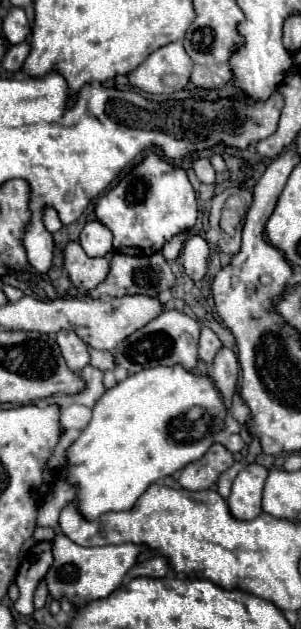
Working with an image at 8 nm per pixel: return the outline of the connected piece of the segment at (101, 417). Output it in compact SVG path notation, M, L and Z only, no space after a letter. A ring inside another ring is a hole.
M180 364L146 368L128 376L114 388L106 390L92 412L94 416L90 424L68 448L66 462L66 476L78 486L78 508L88 520L96 520L100 514L112 510L130 510L150 484L174 474L176 470L182 470L194 460L200 460L214 444L214 434L226 426L224 396L216 388L214 380L204 374L188 372ZM192 408L202 408L202 416L196 414L190 418L188 414Z

